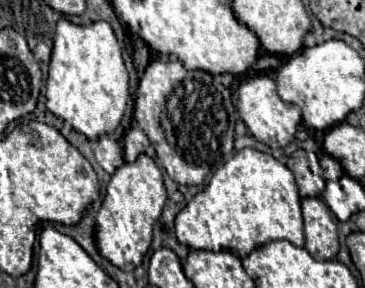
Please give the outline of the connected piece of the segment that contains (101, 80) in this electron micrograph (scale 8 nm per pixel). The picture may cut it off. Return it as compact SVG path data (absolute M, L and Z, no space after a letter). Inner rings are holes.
M59 19L45 87L47 109L71 123L73 129L87 139L97 139L99 135L115 131L121 123L130 91L121 47L111 25L107 21L95 21L83 27Z

